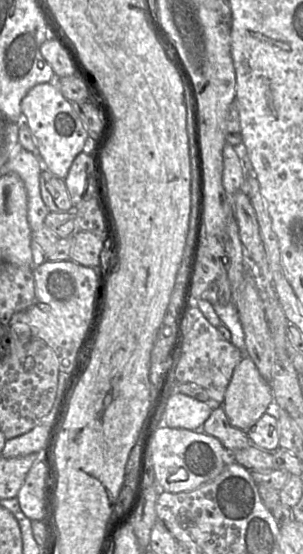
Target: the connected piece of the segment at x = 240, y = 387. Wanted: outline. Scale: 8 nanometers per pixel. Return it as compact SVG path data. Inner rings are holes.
M244 356L234 368L221 406L230 424L243 431L275 408L271 386L250 357Z

